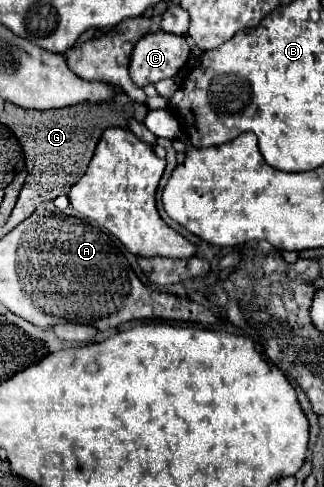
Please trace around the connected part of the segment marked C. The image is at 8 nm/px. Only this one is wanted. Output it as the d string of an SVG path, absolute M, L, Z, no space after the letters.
M154 31L154 33L144 35L144 39L136 43L132 51L132 59L130 59L130 77L138 87L156 85L158 81L170 79L178 71L182 71L188 59L190 59L190 47L184 37L168 35L166 31Z

